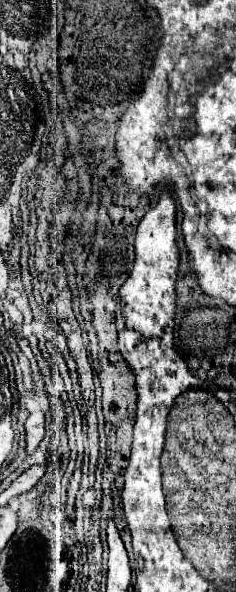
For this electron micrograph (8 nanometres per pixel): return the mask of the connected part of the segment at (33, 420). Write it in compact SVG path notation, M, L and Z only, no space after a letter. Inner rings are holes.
M35 411L25 421L25 445L27 445L27 453L33 453L43 437L45 437L45 417L43 417L41 411Z

